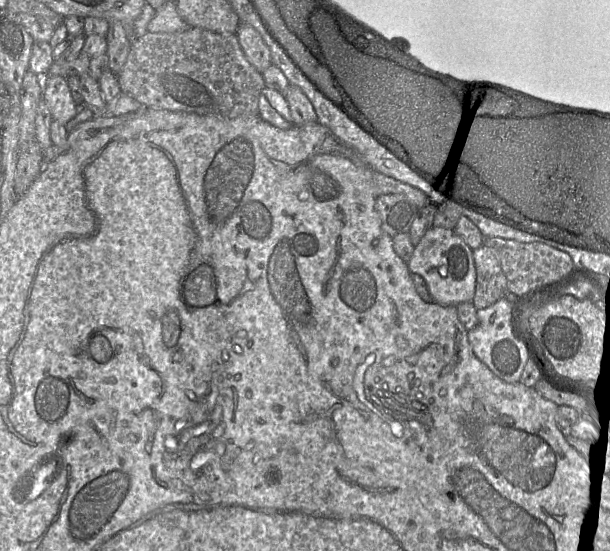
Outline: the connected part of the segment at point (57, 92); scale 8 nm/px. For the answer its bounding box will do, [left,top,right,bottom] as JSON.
[44,75,78,124]

